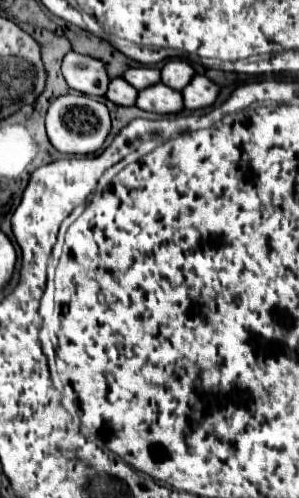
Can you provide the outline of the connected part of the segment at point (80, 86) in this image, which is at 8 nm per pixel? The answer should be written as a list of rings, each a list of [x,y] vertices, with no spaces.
[[[70,52],[62,62],[62,74],[72,90],[78,90],[88,96],[104,96],[110,84],[104,62]]]

